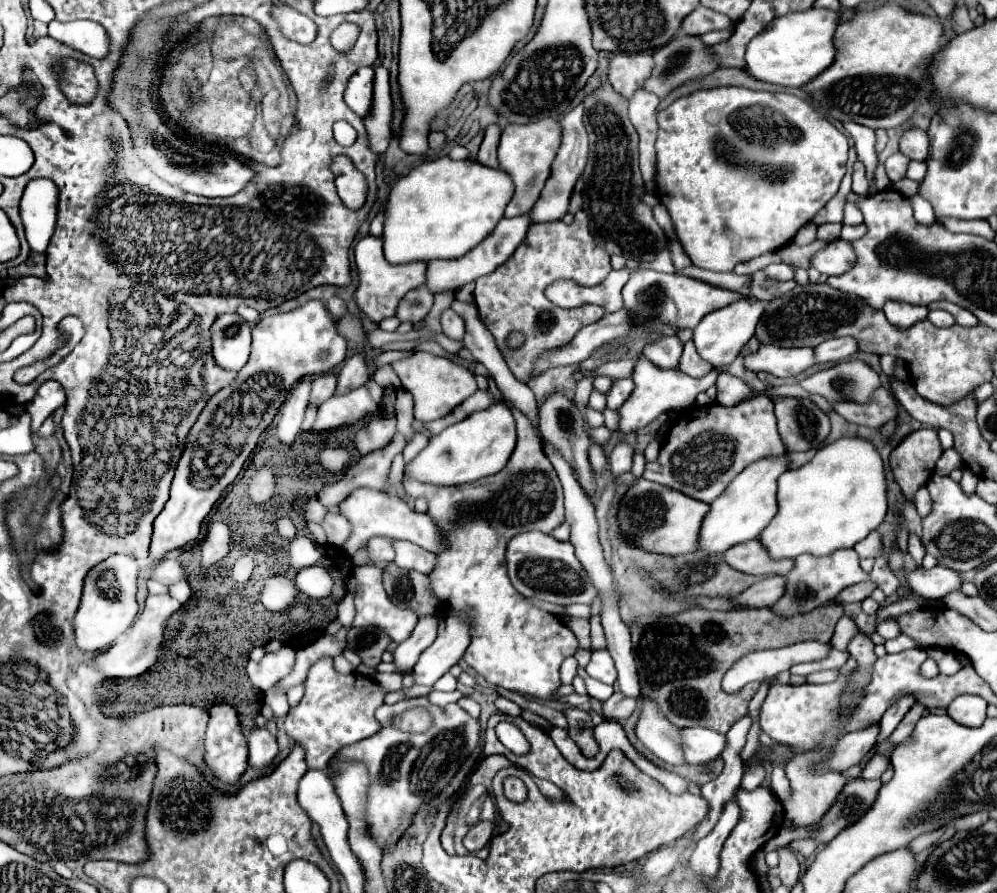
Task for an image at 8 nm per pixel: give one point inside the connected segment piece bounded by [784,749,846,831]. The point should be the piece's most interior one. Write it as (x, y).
(812, 795)

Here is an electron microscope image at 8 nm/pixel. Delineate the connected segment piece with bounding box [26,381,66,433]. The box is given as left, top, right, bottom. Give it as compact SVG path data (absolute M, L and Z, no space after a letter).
M58 381L42 383L42 387L38 389L32 403L26 405L26 411L31 415L31 433L35 433L44 423L44 419L50 413L54 413L54 407L64 405L64 399L66 399L64 387Z

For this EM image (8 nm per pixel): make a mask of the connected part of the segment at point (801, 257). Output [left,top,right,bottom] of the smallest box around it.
[780,241,826,269]

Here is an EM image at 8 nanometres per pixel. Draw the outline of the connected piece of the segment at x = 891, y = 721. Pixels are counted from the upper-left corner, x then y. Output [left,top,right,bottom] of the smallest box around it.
[876,697,914,745]

